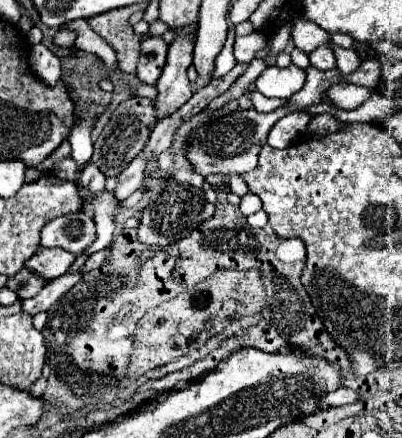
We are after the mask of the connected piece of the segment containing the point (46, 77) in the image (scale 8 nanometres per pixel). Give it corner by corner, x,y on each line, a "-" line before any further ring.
34,45
30,47
30,69
48,85
54,85
60,79
60,61
58,57
46,49
44,45

